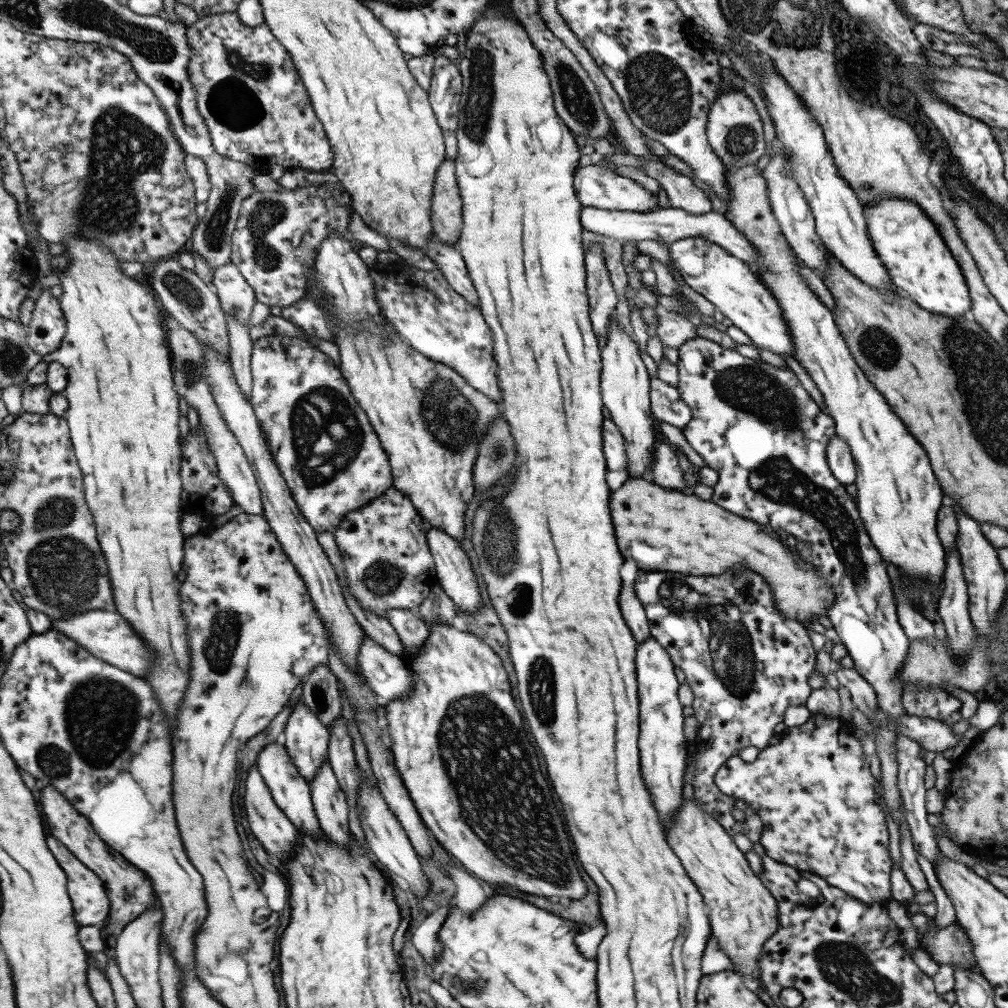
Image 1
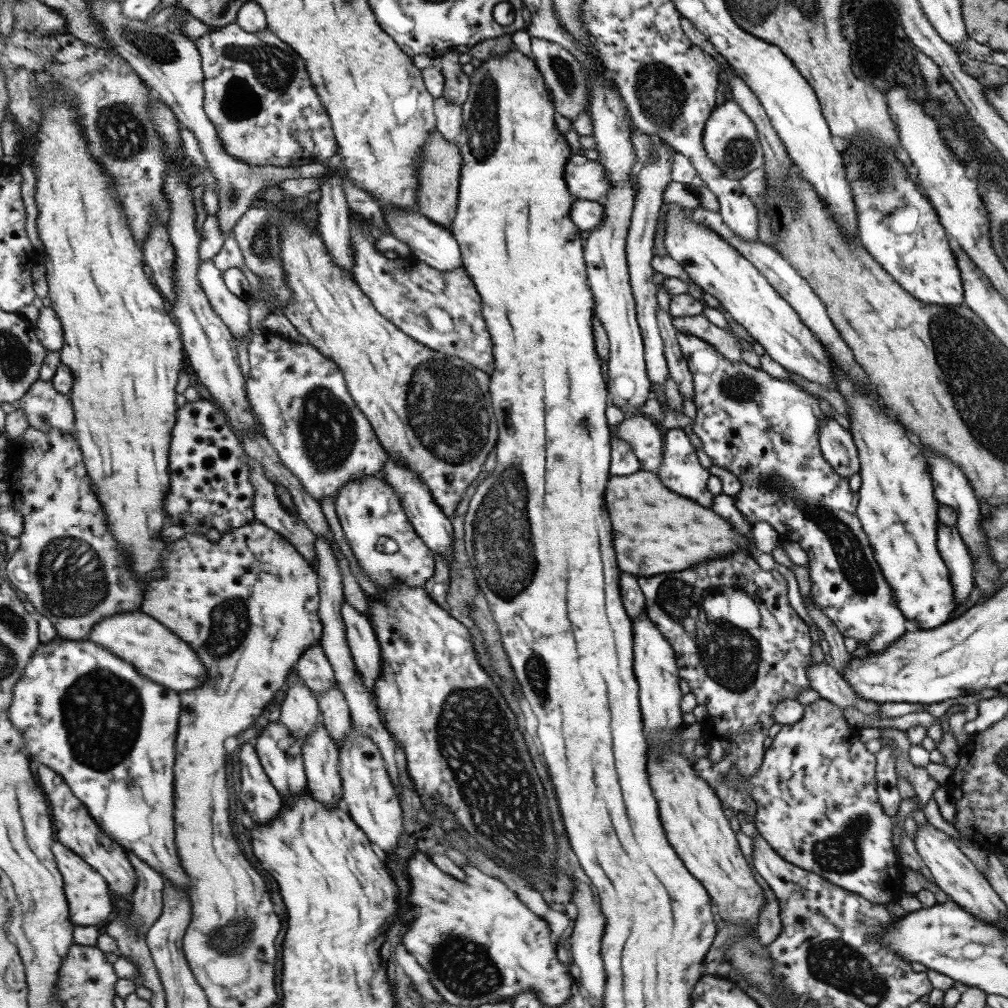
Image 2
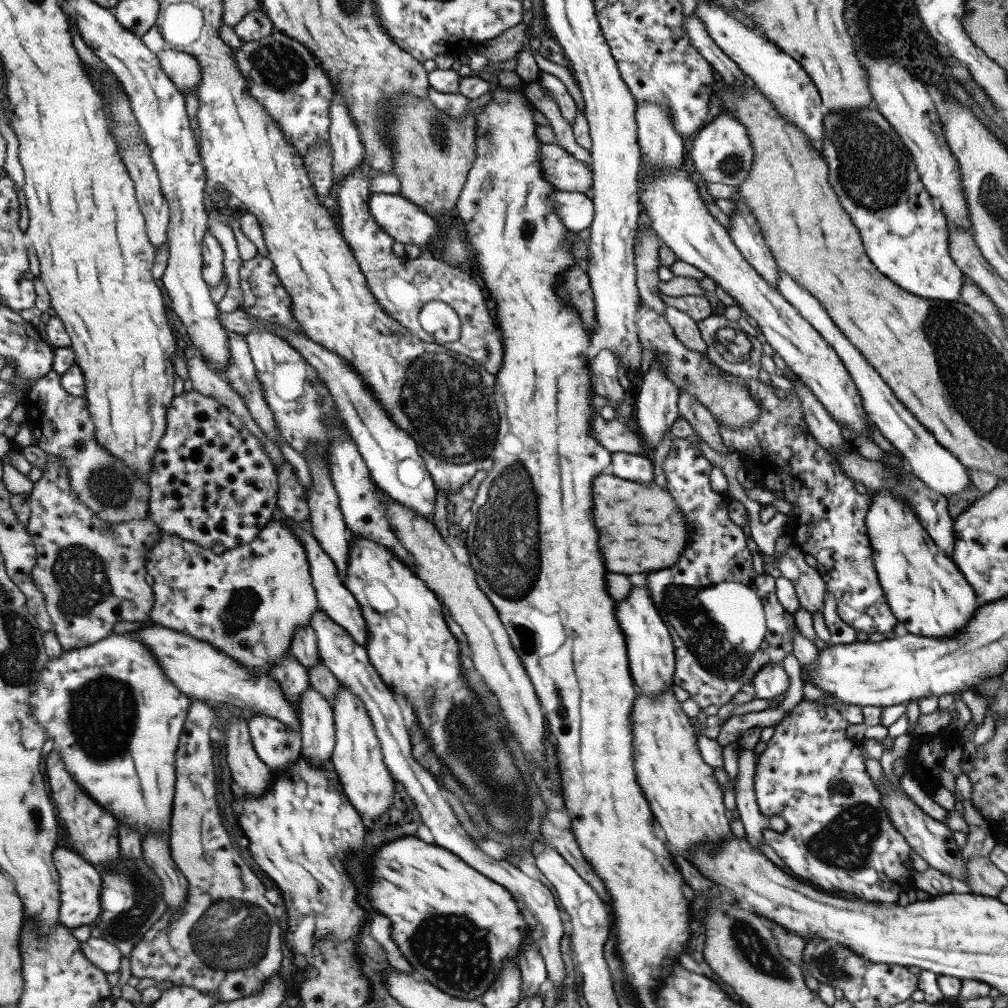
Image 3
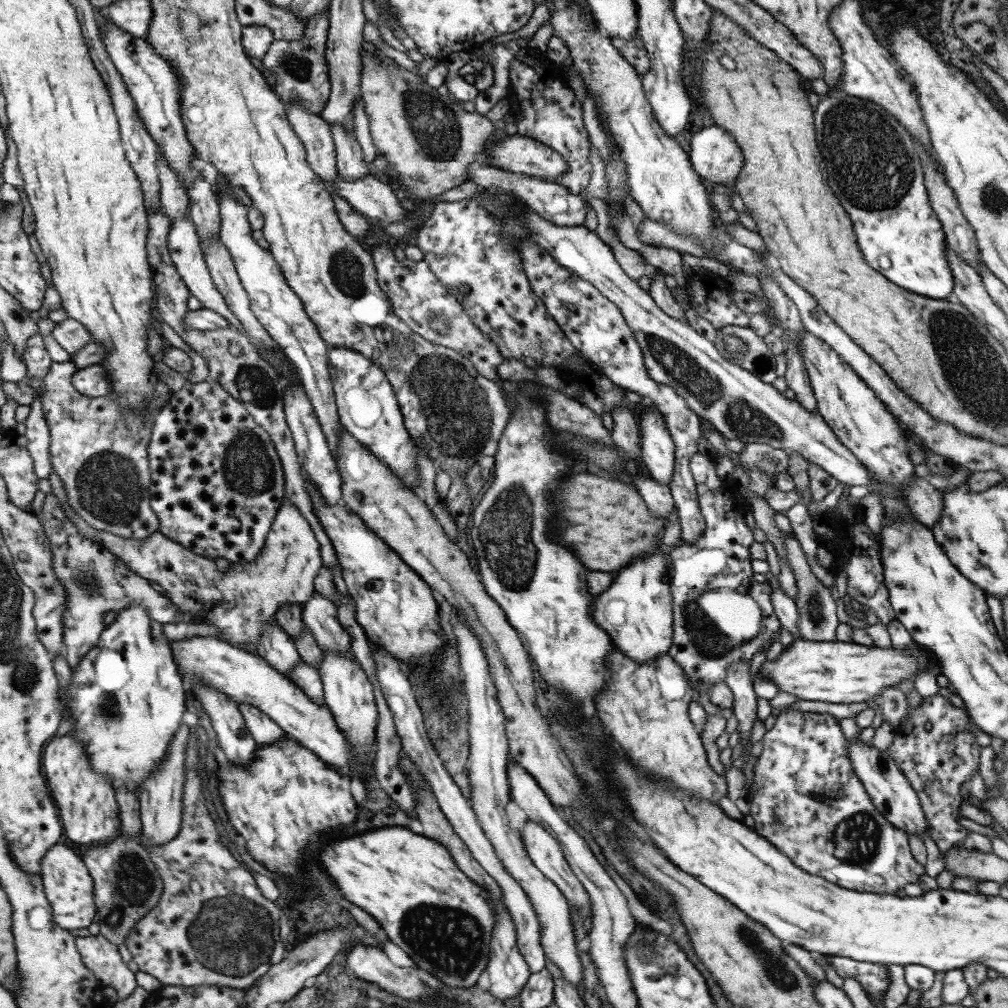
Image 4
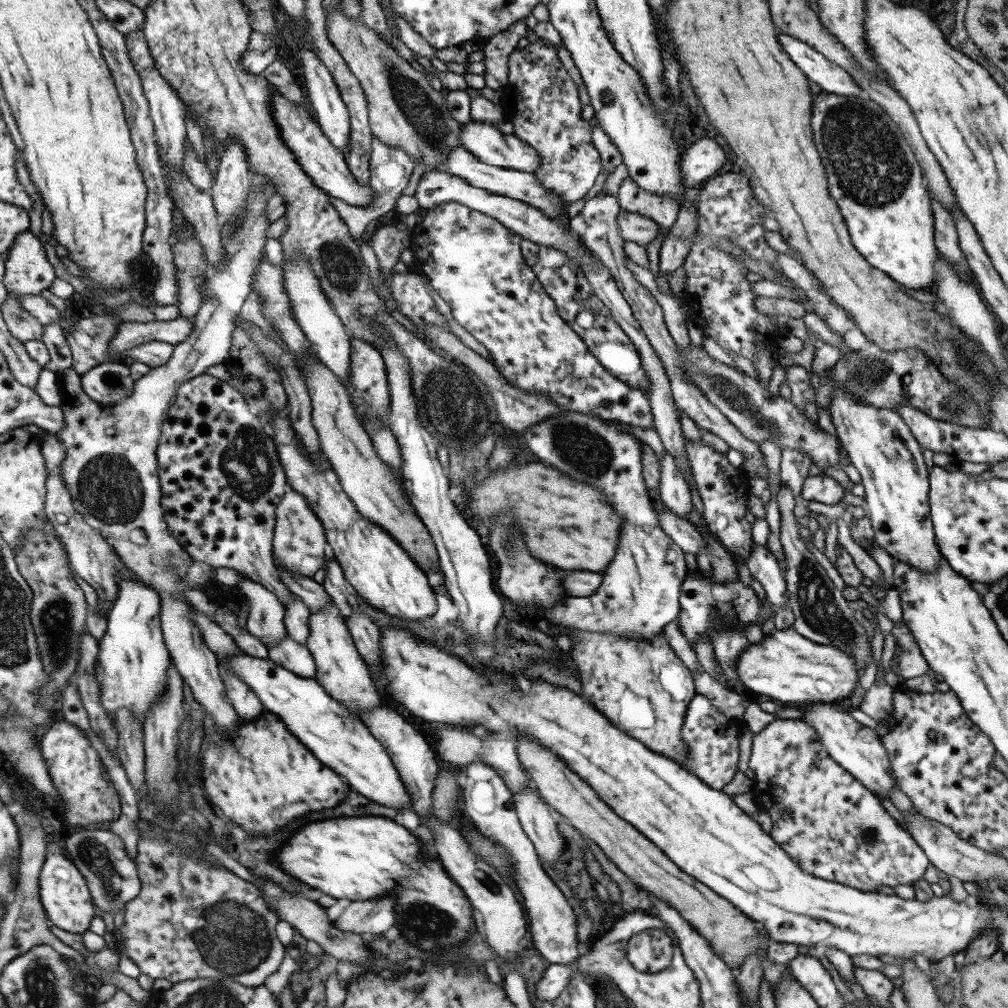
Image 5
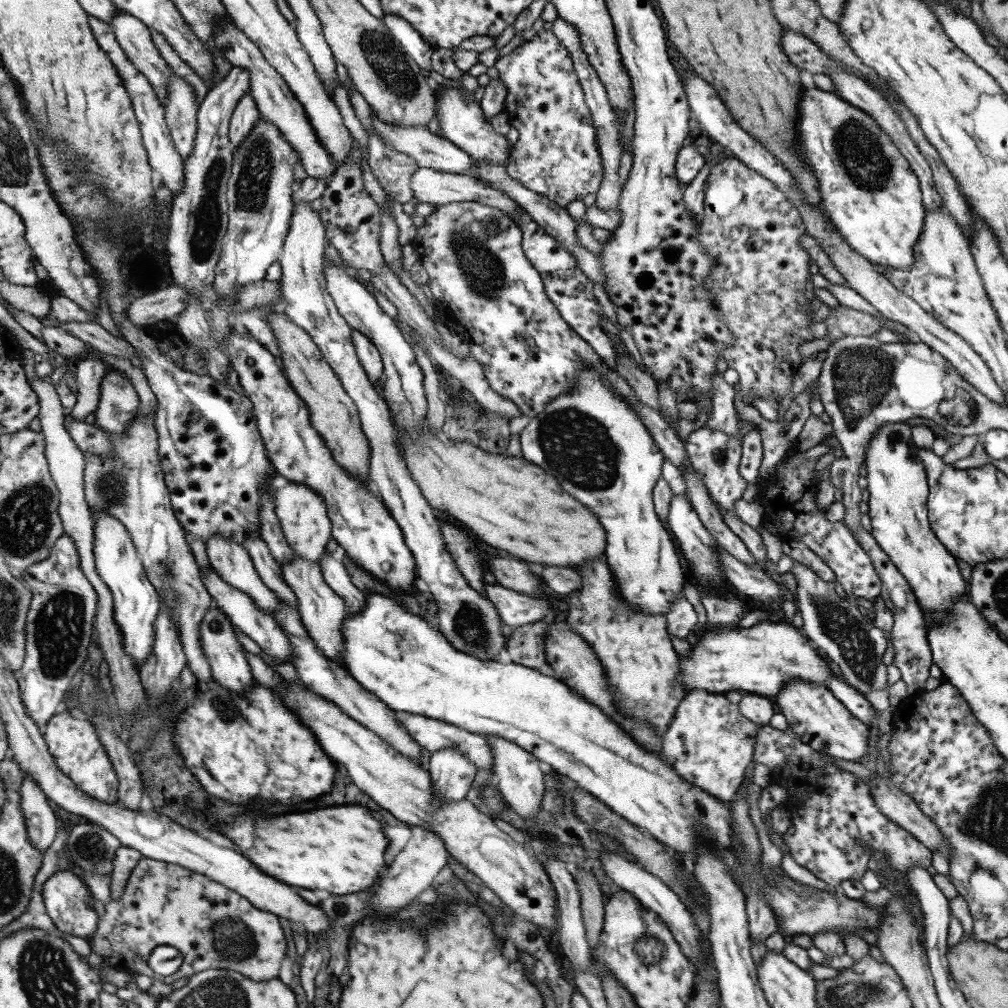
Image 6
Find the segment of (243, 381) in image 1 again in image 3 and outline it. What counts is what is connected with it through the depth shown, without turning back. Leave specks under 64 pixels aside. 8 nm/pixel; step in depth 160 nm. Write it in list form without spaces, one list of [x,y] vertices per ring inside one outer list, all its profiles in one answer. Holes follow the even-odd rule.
[[[206,228],[201,239],[201,278],[207,287],[217,286],[223,276],[223,254],[215,237]]]

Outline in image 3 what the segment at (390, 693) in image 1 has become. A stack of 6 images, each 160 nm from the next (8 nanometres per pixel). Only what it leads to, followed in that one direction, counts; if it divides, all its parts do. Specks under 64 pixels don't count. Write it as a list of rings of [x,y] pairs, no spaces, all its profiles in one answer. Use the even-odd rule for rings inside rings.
[[[277,507],[274,508],[270,520],[276,520],[277,522],[286,524],[286,526],[293,531],[293,535],[295,535],[304,546],[318,609],[321,609],[333,622],[341,626],[355,643],[364,647],[366,645],[366,640],[368,639],[368,632],[365,619],[361,616],[360,606],[353,598],[353,595],[343,586],[341,579],[336,575],[333,562],[331,562],[330,558],[321,550],[319,543],[313,539],[313,536],[311,536],[309,532],[301,530],[298,522],[295,522],[287,515],[284,515],[282,510]]]

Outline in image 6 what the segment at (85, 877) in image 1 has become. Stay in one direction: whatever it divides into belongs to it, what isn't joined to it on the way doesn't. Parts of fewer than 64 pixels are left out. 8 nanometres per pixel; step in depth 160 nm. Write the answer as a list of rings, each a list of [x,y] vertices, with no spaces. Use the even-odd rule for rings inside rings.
[[[73,869],[59,870],[59,872],[56,871],[51,874],[43,882],[40,895],[47,916],[61,932],[83,938],[89,938],[90,935],[94,934],[98,918],[95,911],[93,911],[92,894],[84,886],[76,871]]]

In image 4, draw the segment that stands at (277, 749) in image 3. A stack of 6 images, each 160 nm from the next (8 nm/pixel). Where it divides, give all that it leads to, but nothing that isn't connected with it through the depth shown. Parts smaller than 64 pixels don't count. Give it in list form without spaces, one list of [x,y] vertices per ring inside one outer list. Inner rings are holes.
[[[237,702],[237,704],[245,728],[247,728],[247,732],[253,738],[256,746],[273,745],[286,736],[277,724],[252,704],[240,704],[240,702]]]

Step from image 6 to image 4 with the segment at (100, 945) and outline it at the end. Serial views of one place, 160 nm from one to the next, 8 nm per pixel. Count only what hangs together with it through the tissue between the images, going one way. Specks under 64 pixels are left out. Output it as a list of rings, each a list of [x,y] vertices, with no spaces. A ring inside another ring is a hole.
[[[193,727],[189,728],[189,738],[187,740],[187,746],[185,746],[185,783],[183,783],[183,796],[181,796],[181,820],[178,833],[165,844],[149,844],[143,838],[142,834],[139,834],[136,839],[139,844],[150,858],[150,861],[154,864],[155,872],[161,880],[162,893],[160,894],[158,903],[155,908],[152,908],[143,918],[140,918],[132,931],[125,939],[124,945],[132,956],[132,962],[137,964],[137,970],[150,974],[153,978],[156,978],[161,985],[169,985],[172,987],[196,987],[199,985],[206,986],[226,986],[227,988],[237,988],[239,990],[246,989],[250,984],[253,984],[257,980],[258,976],[261,976],[269,967],[277,964],[285,955],[289,945],[284,945],[279,941],[279,925],[277,920],[283,912],[277,907],[273,901],[268,901],[263,896],[256,886],[256,882],[252,878],[251,874],[246,872],[239,862],[229,853],[229,850],[221,843],[219,834],[213,825],[213,820],[208,816],[207,808],[203,801],[203,794],[201,793],[201,784],[199,784],[199,778],[197,778],[197,738]]]

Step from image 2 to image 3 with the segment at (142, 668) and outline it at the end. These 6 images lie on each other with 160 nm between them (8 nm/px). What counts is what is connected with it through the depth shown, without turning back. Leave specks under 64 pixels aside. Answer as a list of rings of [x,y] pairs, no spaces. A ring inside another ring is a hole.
[[[145,623],[132,632],[140,643],[148,648],[173,686],[191,700],[226,702],[274,718],[294,731],[299,730],[299,711],[284,699],[279,683],[270,673],[258,674],[235,662],[231,656],[210,644],[157,623]]]

